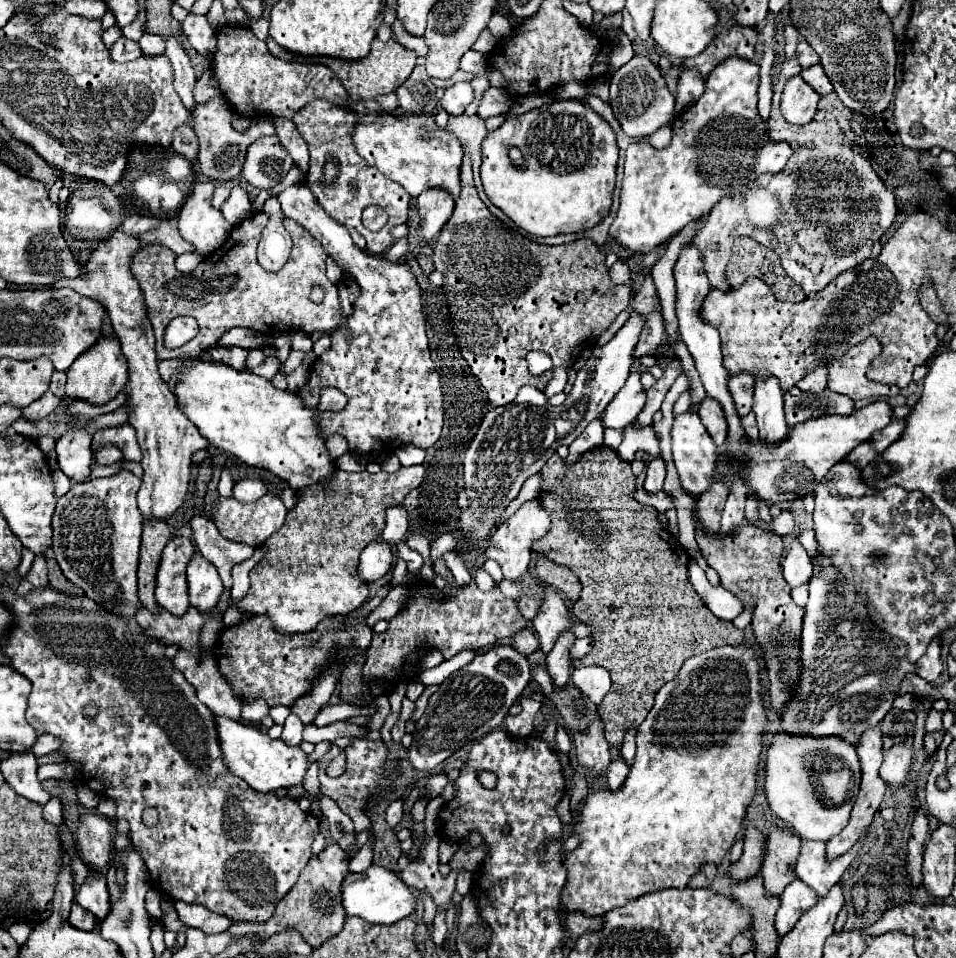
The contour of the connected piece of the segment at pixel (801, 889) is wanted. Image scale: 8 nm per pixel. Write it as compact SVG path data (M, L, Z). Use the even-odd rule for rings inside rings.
M800 879L792 881L780 895L782 905L776 913L776 923L774 923L776 931L780 935L790 931L794 927L794 923L800 919L802 911L806 911L814 905L814 899L818 899L818 895L814 893L814 889L810 885L802 883Z

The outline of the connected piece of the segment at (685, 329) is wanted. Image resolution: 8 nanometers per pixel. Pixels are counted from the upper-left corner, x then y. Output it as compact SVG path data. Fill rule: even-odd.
M684 245L684 249L680 251L680 257L678 257L676 265L674 265L674 279L676 279L676 317L678 317L678 325L680 325L680 337L686 343L690 355L696 361L696 369L698 369L698 373L702 377L702 383L704 383L704 387L708 391L708 397L720 401L720 405L722 405L722 409L726 413L730 433L728 433L728 441L724 445L724 451L734 455L734 453L740 451L740 443L744 439L744 429L740 425L738 413L734 411L734 403L730 399L730 393L726 389L728 371L722 365L718 331L710 323L706 323L704 317L702 317L702 301L706 299L706 295L710 291L710 285L708 285L706 273L702 271L702 255L698 255L698 251L694 251L694 247Z

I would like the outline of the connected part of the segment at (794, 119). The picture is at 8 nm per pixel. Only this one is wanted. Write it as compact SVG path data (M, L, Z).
M800 75L792 77L782 91L782 115L794 125L806 125L814 119L818 111L820 95L800 79Z

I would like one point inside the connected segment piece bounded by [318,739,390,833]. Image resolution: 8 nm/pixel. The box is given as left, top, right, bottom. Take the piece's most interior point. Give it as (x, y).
(363, 777)

